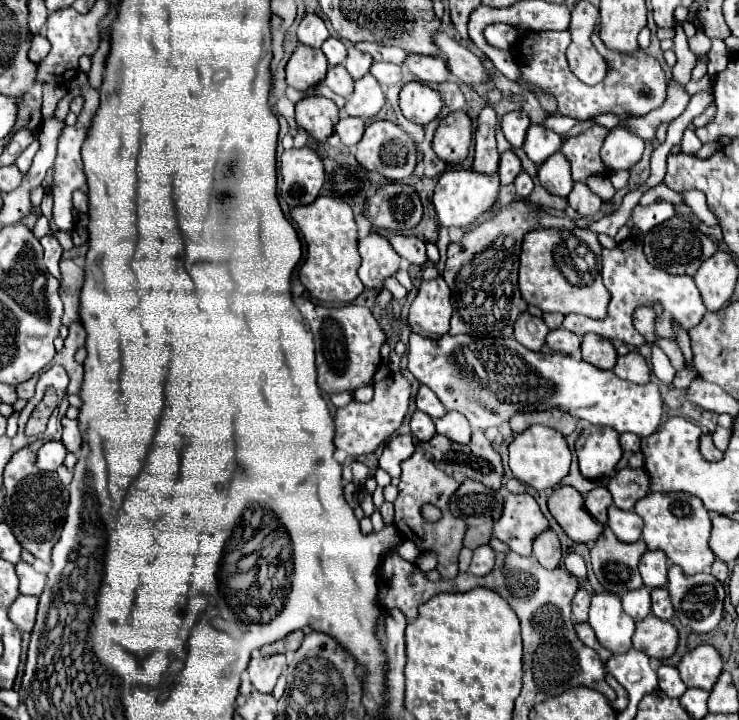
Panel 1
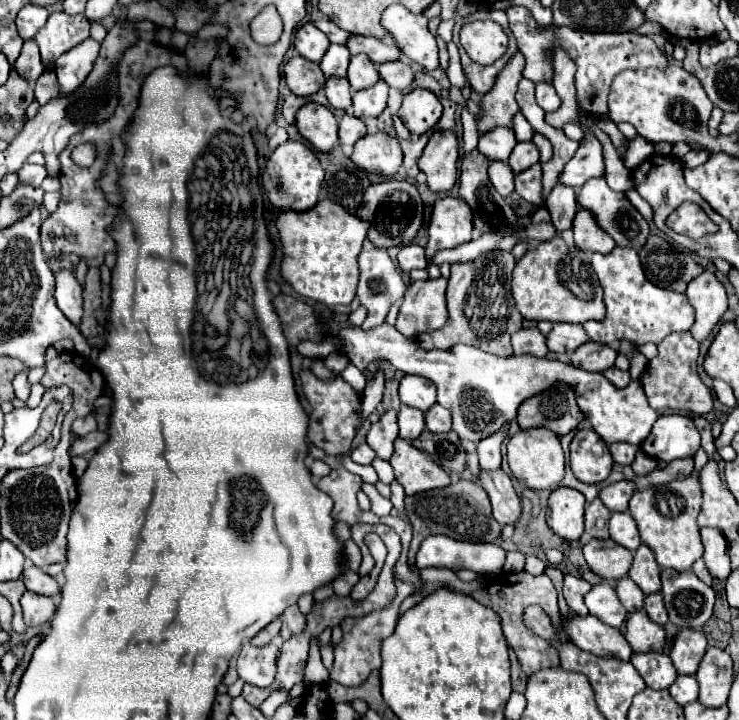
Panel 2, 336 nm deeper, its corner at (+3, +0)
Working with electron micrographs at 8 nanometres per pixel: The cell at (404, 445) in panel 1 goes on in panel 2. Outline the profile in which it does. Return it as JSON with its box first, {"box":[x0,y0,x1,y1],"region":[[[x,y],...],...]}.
{"box":[367,409,399,461],"region":[[[389,409],[381,415],[381,419],[371,427],[367,435],[367,445],[377,453],[379,459],[389,461],[393,455],[393,443],[399,435],[397,427],[397,411]]]}

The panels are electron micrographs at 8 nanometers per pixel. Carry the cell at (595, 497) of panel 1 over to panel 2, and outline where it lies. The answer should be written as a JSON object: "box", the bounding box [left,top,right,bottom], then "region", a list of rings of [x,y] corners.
{"box":[585,499,611,539],"region":[[[593,499],[585,507],[585,531],[591,537],[609,539],[609,529],[607,529],[609,519],[611,519],[611,511],[603,505],[601,499]]]}

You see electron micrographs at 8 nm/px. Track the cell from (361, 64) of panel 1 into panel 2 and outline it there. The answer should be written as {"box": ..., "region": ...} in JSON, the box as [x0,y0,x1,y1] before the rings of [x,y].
{"box":[347,55,379,91],"region":[[[353,55],[349,69],[347,69],[347,79],[355,91],[371,87],[373,83],[379,81],[379,71],[375,63],[371,63],[369,57],[365,55]]]}

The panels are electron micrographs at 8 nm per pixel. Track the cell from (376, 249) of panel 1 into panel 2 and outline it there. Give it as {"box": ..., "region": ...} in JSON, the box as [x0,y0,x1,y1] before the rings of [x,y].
{"box":[357,249,405,331],"region":[[[363,249],[359,253],[359,271],[361,271],[361,279],[359,279],[359,289],[357,289],[357,299],[361,301],[361,305],[367,307],[367,319],[363,321],[361,329],[363,331],[369,331],[377,325],[381,325],[387,317],[387,311],[389,307],[395,303],[395,301],[401,301],[403,299],[403,293],[405,293],[405,283],[403,283],[403,277],[401,277],[401,271],[397,269],[397,265],[391,261],[389,253],[385,249]]]}

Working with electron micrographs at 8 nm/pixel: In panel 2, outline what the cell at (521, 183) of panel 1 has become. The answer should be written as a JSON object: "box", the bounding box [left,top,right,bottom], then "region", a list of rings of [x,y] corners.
{"box":[515,165,541,205],"region":[[[533,165],[515,175],[515,191],[533,205],[541,205],[541,165]]]}

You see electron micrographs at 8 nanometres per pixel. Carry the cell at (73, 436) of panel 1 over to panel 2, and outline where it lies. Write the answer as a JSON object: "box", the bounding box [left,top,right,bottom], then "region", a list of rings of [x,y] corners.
{"box":[71,415,97,437],"region":[[[87,415],[87,417],[79,417],[79,419],[73,421],[73,425],[71,425],[71,433],[75,433],[77,437],[81,437],[81,435],[85,435],[85,433],[95,431],[95,427],[97,427],[97,423],[95,423],[93,415]]]}

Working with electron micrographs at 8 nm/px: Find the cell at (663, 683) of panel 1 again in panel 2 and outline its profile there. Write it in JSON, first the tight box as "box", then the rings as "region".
{"box":[631,651,677,691],"region":[[[657,651],[633,653],[631,663],[639,671],[647,687],[651,689],[657,689],[657,691],[669,689],[677,679],[677,671],[671,663],[671,657],[665,653],[657,653]]]}

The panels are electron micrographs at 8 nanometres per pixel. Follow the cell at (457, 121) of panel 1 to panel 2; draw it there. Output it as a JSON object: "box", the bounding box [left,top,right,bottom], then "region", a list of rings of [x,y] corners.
{"box":[419,129,459,193],"region":[[[453,129],[435,131],[419,157],[419,169],[427,175],[431,191],[447,193],[457,181],[459,139]]]}

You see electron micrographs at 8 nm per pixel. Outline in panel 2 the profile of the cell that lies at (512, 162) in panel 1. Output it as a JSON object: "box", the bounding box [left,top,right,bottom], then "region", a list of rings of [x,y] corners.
{"box":[489,161,513,197],"region":[[[491,161],[489,179],[499,195],[509,197],[513,193],[513,171],[505,161]]]}

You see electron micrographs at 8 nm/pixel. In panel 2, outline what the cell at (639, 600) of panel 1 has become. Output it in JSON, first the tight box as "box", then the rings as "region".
{"box":[617,577,645,613],"region":[[[623,577],[623,579],[617,583],[617,595],[619,595],[623,607],[625,607],[629,613],[643,609],[643,599],[645,599],[645,595],[643,595],[643,591],[641,591],[629,577]]]}

